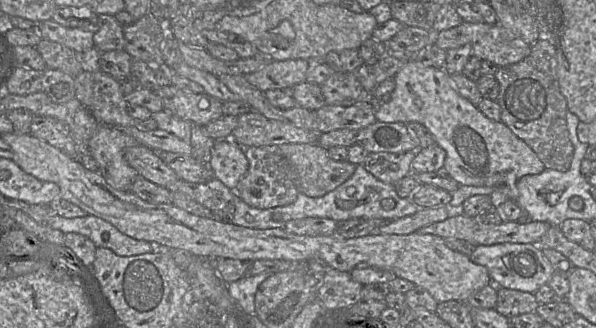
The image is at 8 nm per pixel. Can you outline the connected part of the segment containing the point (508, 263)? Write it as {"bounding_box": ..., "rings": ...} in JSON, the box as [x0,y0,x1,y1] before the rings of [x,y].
{"bounding_box":[470,243,555,293],"rings":[[[501,243],[495,245],[479,245],[470,256],[473,263],[485,266],[491,281],[497,287],[536,293],[555,273],[552,265],[543,254],[543,250],[535,244]]]}

